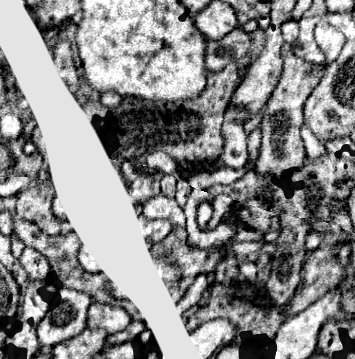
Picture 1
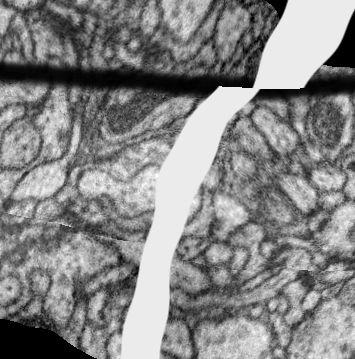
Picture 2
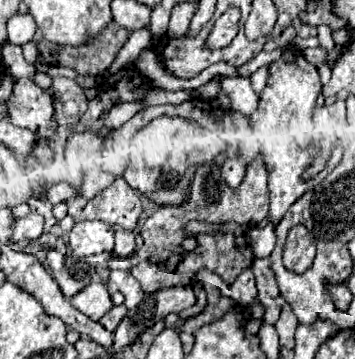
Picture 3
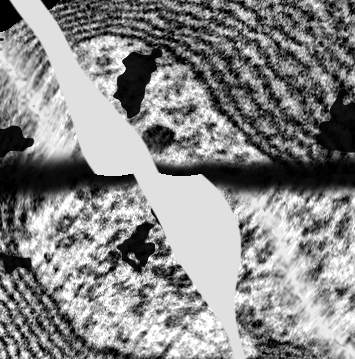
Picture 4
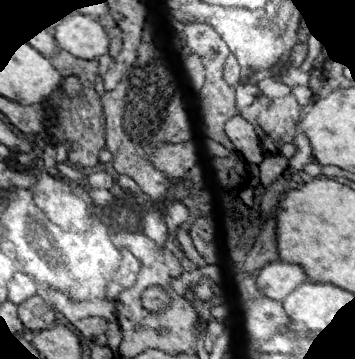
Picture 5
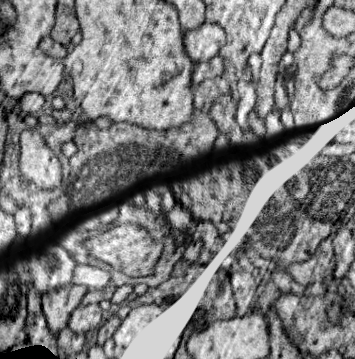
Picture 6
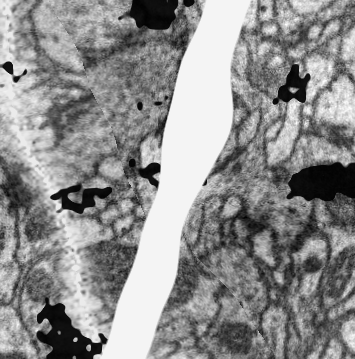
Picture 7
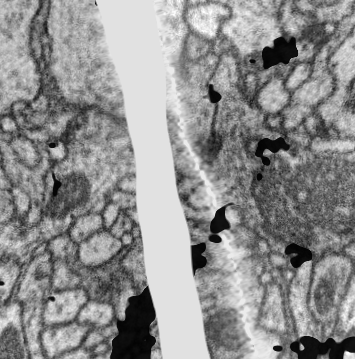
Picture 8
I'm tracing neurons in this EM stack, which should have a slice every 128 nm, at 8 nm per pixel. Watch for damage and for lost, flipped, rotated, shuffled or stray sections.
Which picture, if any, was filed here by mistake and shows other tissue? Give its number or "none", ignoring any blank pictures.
4

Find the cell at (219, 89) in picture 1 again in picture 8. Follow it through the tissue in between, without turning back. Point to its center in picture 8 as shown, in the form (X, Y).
(102, 152)

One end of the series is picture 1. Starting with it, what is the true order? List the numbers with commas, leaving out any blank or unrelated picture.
1, 6, 8, 7, 5, 2, 3

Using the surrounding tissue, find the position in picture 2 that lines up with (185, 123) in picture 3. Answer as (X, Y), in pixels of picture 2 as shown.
(101, 200)

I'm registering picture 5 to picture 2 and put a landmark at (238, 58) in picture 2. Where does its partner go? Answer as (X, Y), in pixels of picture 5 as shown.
(118, 35)

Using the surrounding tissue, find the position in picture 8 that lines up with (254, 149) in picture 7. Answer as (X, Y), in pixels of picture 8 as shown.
(233, 152)

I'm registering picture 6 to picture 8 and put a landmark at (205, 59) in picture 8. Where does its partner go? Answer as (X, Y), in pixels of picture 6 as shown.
(198, 81)

